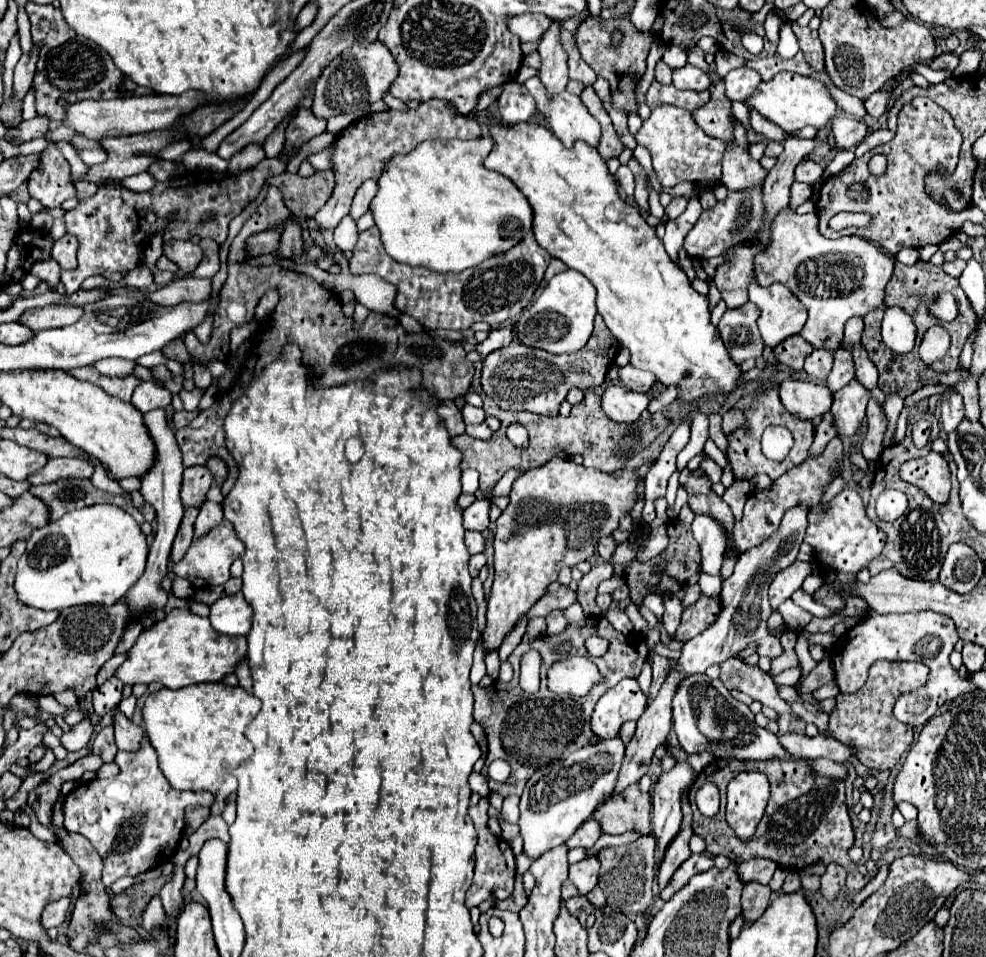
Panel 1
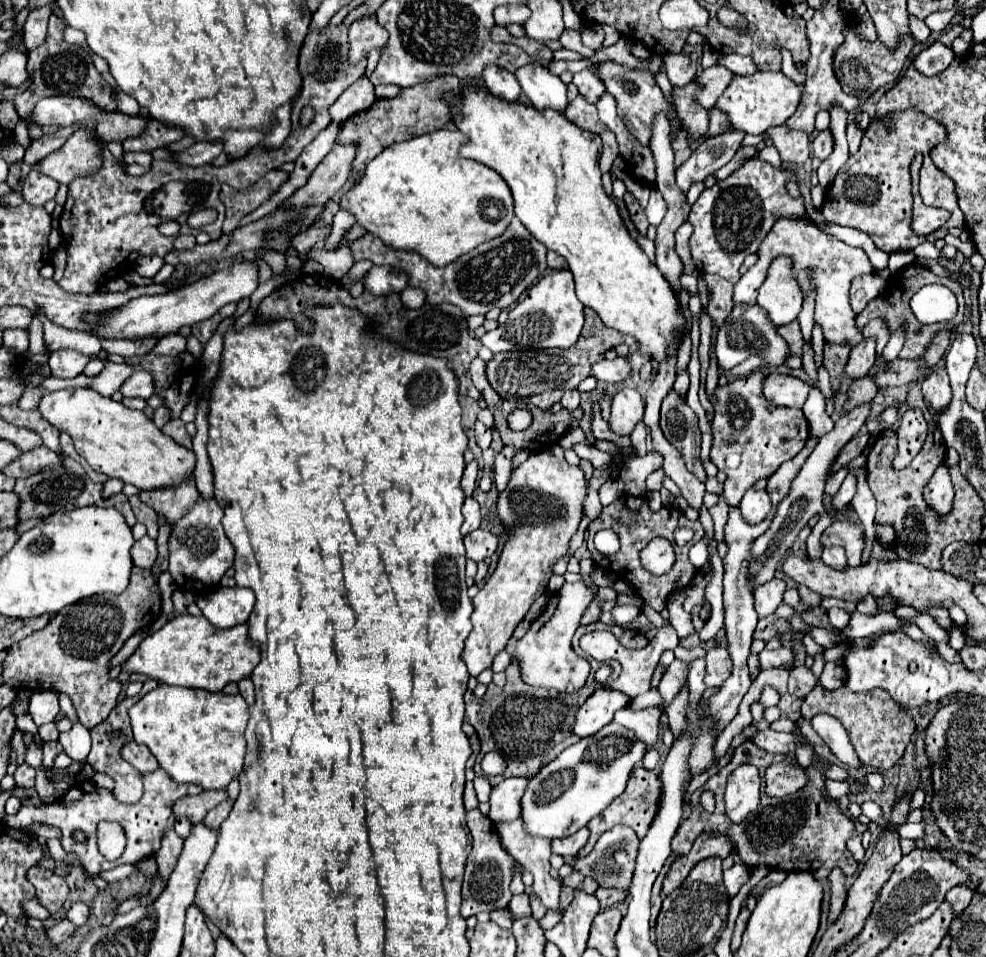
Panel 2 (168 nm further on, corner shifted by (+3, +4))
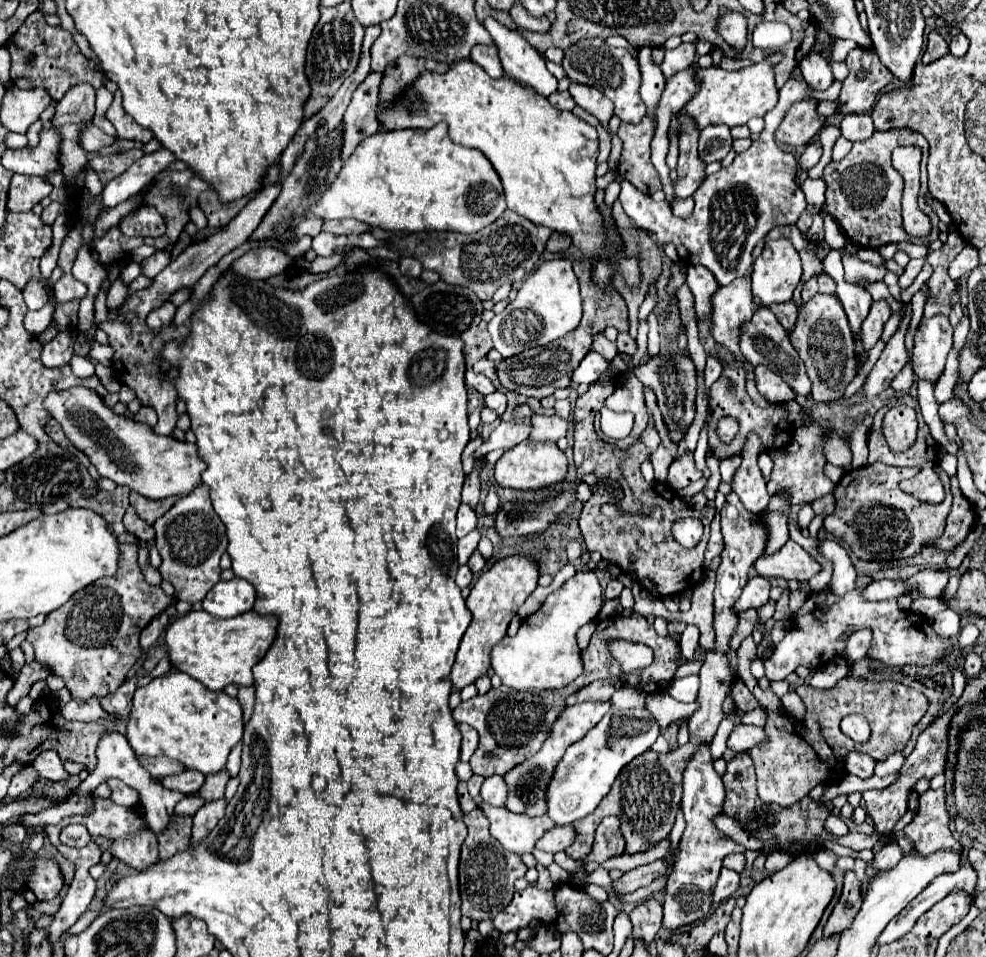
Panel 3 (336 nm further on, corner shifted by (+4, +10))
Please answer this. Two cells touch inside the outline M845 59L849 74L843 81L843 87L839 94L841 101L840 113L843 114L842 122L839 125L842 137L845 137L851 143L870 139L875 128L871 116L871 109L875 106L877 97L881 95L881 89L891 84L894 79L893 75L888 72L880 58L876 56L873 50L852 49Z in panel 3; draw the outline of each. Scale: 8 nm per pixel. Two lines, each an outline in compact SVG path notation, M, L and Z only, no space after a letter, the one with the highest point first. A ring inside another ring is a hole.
M852 49L845 59L849 74L839 94L841 114L871 112L881 89L891 84L893 75L888 72L873 50Z
M871 112L843 114L843 117L839 128L842 137L851 143L870 139L875 133Z

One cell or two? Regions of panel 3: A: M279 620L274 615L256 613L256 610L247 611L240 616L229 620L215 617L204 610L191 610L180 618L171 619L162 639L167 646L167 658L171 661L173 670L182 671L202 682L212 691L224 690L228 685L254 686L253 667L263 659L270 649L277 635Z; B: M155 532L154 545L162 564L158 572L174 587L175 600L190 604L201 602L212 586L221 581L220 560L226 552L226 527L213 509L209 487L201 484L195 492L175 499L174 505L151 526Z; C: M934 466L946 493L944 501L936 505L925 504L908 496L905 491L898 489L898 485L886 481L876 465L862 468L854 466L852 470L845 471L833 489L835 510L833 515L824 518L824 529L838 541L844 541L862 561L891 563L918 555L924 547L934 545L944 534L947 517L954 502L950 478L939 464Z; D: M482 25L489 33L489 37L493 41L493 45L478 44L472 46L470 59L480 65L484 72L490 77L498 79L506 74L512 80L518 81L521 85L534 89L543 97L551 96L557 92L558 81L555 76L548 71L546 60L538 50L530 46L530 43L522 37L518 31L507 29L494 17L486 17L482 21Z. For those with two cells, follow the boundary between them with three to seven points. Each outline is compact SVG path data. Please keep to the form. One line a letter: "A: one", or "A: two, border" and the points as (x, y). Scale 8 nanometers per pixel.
A: one
B: one
C: one
D: two, border (493, 43), (499, 58), (504, 73)

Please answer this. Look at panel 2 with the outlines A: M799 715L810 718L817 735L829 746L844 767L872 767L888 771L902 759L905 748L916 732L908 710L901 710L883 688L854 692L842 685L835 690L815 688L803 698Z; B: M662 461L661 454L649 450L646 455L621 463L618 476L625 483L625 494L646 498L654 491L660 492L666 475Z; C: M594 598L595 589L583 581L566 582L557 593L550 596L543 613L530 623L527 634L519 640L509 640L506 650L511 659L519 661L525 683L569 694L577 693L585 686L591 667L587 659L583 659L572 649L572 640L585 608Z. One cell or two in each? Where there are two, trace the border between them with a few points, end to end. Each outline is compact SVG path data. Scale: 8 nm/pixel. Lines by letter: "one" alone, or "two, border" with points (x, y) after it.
A: two, border (810, 718), (820, 712), (827, 712), (834, 716), (842, 724), (853, 750), (862, 765)
B: two, border (661, 468), (656, 468), (645, 478), (645, 488), (648, 494)
C: one

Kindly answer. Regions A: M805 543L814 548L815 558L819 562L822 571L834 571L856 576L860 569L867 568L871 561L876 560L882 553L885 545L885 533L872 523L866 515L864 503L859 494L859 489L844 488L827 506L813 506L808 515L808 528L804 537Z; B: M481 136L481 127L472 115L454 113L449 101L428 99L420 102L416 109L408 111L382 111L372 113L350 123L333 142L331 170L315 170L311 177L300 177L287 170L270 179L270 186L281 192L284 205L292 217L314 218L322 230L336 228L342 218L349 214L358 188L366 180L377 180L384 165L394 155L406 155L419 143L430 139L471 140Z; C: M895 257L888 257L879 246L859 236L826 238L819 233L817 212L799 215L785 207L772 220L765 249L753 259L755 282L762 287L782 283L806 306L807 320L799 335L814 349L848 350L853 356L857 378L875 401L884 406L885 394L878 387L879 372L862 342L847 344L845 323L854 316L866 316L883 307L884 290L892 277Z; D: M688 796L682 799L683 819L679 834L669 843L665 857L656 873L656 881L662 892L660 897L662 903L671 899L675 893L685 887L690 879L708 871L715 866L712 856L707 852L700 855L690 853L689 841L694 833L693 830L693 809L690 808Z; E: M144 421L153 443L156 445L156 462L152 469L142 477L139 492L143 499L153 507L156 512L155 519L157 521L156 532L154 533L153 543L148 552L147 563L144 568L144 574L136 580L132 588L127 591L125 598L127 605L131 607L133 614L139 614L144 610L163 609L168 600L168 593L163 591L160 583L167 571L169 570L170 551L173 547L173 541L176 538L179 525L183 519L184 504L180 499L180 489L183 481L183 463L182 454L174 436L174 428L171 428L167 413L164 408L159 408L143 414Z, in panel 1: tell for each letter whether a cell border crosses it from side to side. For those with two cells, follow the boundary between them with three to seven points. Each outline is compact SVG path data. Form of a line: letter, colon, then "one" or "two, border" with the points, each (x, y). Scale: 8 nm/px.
A: one
B: two, border (331, 169), (331, 173), (334, 176), (333, 190), (313, 217)
C: one
D: two, border (692, 854), (671, 875), (663, 889)
E: one

